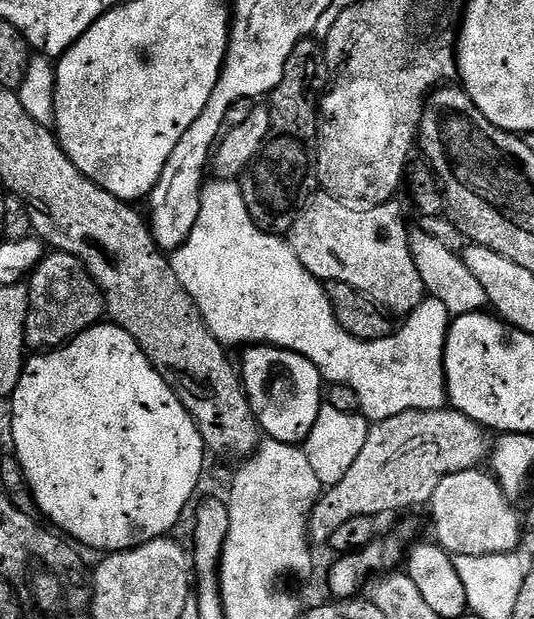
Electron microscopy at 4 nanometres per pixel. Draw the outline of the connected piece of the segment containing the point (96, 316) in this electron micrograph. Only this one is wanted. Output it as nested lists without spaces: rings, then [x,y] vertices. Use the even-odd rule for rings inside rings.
[[[57,251],[47,252],[30,274],[28,284],[30,310],[26,324],[26,344],[31,350],[49,351],[59,348],[103,320],[106,300],[84,263],[80,263],[80,259],[72,255]]]

